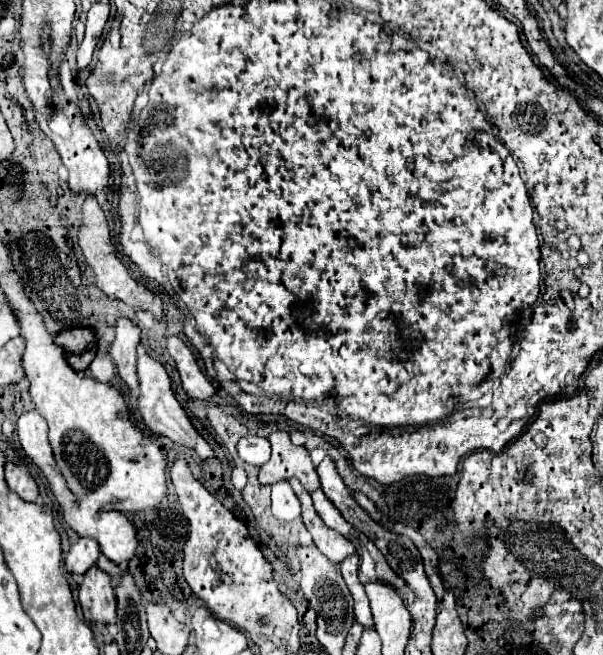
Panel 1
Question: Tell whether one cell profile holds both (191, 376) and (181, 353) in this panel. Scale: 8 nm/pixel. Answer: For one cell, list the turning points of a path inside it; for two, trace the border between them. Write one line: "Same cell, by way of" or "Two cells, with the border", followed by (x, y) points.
Same cell, by way of (186, 366)

